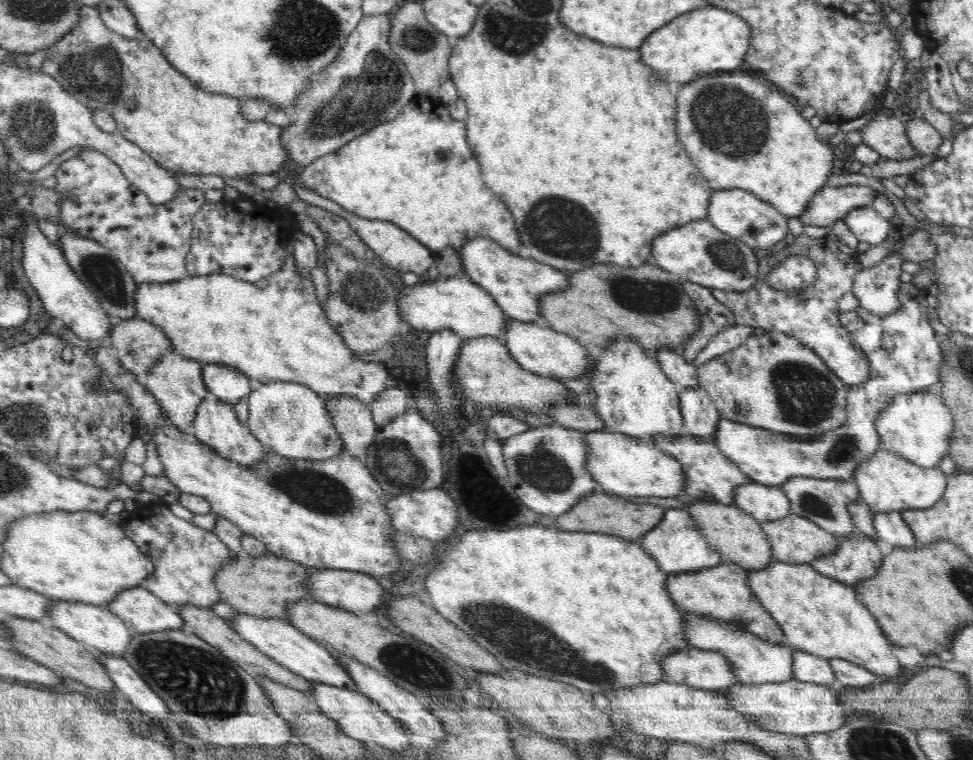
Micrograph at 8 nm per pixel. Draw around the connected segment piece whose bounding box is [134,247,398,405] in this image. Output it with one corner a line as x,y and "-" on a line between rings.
290,247
284,266
278,272
264,277
255,283
246,282
220,273
206,276
188,276
172,282
144,282
144,284
137,284
136,294
134,294
136,318
150,321
152,324
160,327
166,333
166,337
172,341
174,352
183,357
200,361
203,364
219,364
234,367
248,375
255,384
266,383
268,381
296,382
308,386
308,388
316,391
316,393
321,394
323,397
349,396
364,404
372,404
372,400
374,400
376,394
398,386
398,379
396,379
396,376
390,374
383,363
378,363
378,360
377,362
364,361
354,355
353,351
344,342
344,337
330,324
325,309
316,299
316,291
314,290
312,279
300,275
292,254
293,249

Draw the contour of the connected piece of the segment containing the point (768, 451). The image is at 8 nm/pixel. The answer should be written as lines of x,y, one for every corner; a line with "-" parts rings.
914,282
902,283
898,288
898,301
900,308
890,314
878,316
872,314
865,308
857,307
850,311
839,312
842,326
848,330
857,348
863,352
870,363
870,378
864,384
849,386
847,417
844,424
830,432
820,434
820,438
798,441
778,431
761,429
760,427
745,425
744,423
732,422
726,418
718,420
716,434
713,442
730,460
734,461
744,474
748,475
754,482
768,486
780,486
794,477
808,478
833,478
834,480
852,481
854,470
868,460
872,454
881,450
880,437
874,426
876,416
892,402
896,394
910,394
933,388
937,386
940,377
940,366
944,362
942,347
940,347
939,335
930,325
928,317
928,303
926,301
929,293
924,287
918,287

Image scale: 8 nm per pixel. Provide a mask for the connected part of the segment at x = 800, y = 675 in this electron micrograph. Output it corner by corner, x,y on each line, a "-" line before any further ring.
794,649
794,679
819,685
837,686
834,671
826,658

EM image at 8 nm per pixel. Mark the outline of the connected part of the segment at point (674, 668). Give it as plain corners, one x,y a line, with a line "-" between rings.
686,647
662,660
666,682
685,684
696,689
724,690
738,683
732,665
720,651

